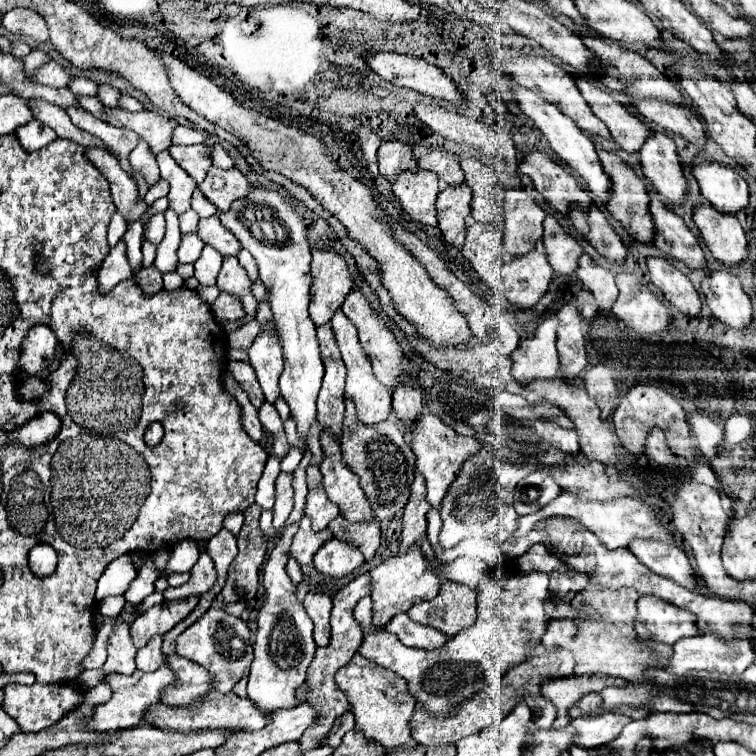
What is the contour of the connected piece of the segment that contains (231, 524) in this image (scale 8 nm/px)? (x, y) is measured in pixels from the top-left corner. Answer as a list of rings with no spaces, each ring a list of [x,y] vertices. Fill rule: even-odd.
[[[234,512],[232,516],[226,516],[226,520],[224,520],[224,528],[228,530],[228,532],[232,532],[234,536],[240,532],[244,523],[243,512]]]

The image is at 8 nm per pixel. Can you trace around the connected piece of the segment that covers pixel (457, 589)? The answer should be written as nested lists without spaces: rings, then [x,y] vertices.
[[[444,580],[436,598],[414,604],[408,616],[420,624],[432,626],[448,636],[456,636],[476,618],[476,590]]]

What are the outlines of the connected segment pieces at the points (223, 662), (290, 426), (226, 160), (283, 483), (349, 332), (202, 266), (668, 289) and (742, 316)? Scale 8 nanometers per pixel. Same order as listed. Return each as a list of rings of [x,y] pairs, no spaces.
[[[210,608],[196,624],[192,624],[186,632],[182,632],[176,640],[174,652],[182,658],[188,658],[200,666],[204,666],[212,676],[212,686],[218,692],[230,692],[244,676],[250,674],[252,664],[252,644],[250,630],[244,620],[226,614],[222,608]]]
[[[288,418],[288,420],[284,422],[284,430],[286,430],[288,442],[304,454],[304,452],[306,452],[306,448],[304,448],[304,446],[306,446],[306,442],[304,442],[304,440],[300,440],[300,434],[298,434],[298,428],[296,428],[296,422],[294,422],[292,418]]]
[[[210,144],[212,148],[212,162],[214,162],[214,166],[220,166],[220,168],[232,168],[234,166],[234,162],[232,162],[232,158],[228,156],[228,152],[220,146],[220,144]]]
[[[280,474],[276,480],[276,504],[274,504],[274,528],[280,530],[292,512],[292,476]]]
[[[336,312],[334,318],[330,320],[332,324],[332,330],[334,330],[334,336],[336,336],[336,342],[338,342],[338,348],[342,352],[342,360],[346,364],[346,398],[352,398],[354,404],[356,404],[356,412],[358,412],[358,420],[362,420],[364,424],[378,424],[378,422],[384,422],[390,412],[392,412],[392,392],[388,388],[384,388],[374,372],[372,372],[372,362],[368,360],[366,352],[362,350],[360,342],[358,342],[358,330],[356,326],[342,314],[342,312]]]
[[[208,246],[202,250],[200,256],[202,258],[196,260],[196,264],[194,264],[194,268],[196,268],[194,276],[198,278],[198,282],[202,286],[214,286],[216,276],[218,276],[220,266],[222,266],[222,256],[220,256],[220,252],[216,252],[214,248],[208,248]]]
[[[648,258],[648,270],[652,284],[664,294],[664,298],[680,310],[682,316],[700,318],[702,314],[702,300],[688,280],[684,272],[672,266],[670,260],[664,258]]]
[[[712,272],[702,284],[706,304],[716,320],[736,330],[746,328],[754,320],[750,296],[744,292],[740,278],[732,272]]]

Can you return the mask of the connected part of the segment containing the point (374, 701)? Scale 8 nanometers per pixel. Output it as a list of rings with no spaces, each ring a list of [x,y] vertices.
[[[354,654],[354,658],[336,672],[336,684],[354,706],[356,728],[360,728],[366,738],[380,742],[386,752],[392,748],[412,748],[416,744],[408,732],[408,720],[414,712],[416,700],[408,692],[408,682],[402,676],[388,668],[382,668],[362,654]]]

